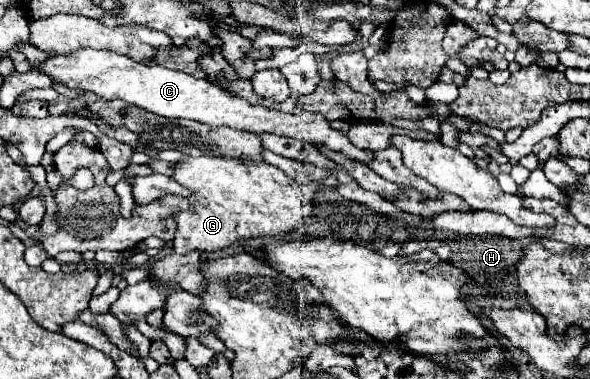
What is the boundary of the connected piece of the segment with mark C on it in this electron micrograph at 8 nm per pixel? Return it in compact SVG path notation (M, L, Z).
M77 51L77 55L49 55L49 59L39 67L43 69L53 81L67 85L69 89L83 89L93 91L95 95L103 99L123 99L127 103L133 103L149 113L161 115L161 117L179 117L179 119L195 119L207 125L215 127L239 127L243 131L259 133L275 133L283 137L293 139L305 139L311 143L323 143L325 147L339 151L351 159L357 161L371 161L373 151L361 151L349 143L343 131L331 129L331 125L325 121L323 115L313 113L281 113L271 111L261 105L249 105L249 101L241 97L233 97L213 85L207 79L197 79L193 75L187 75L183 71L173 71L163 65L145 65L137 63L127 55L121 53L109 53L109 51Z

